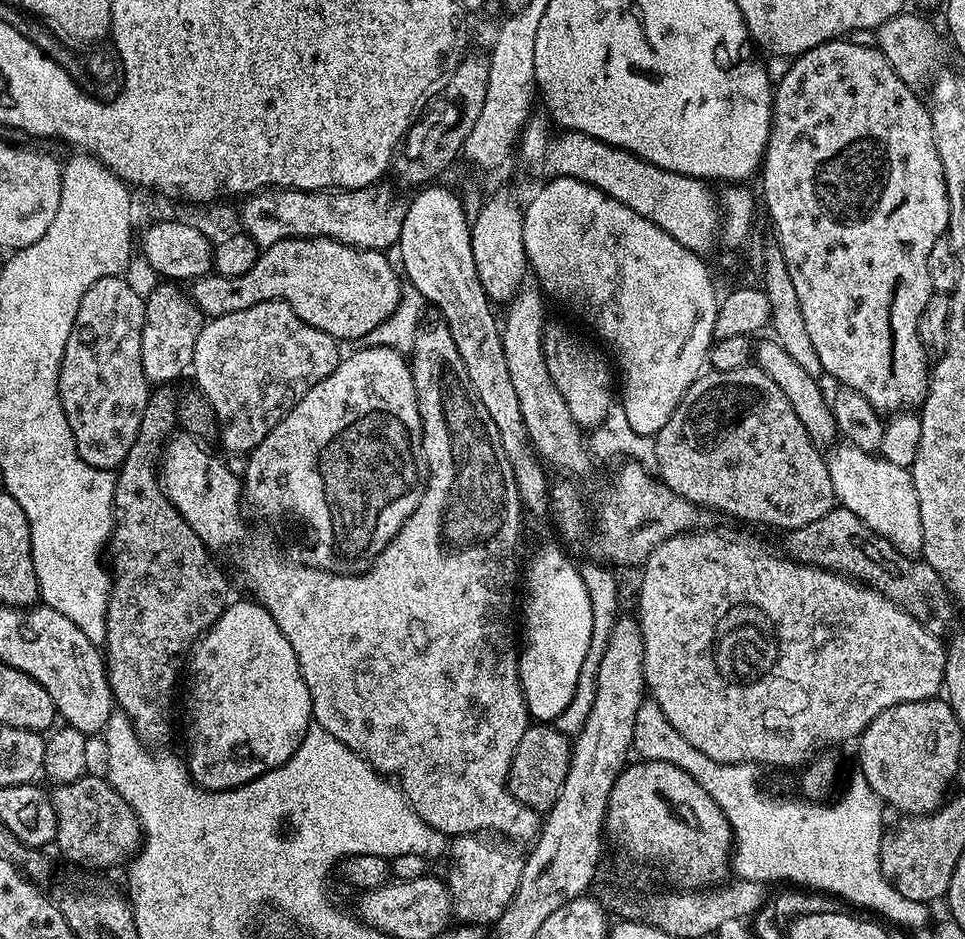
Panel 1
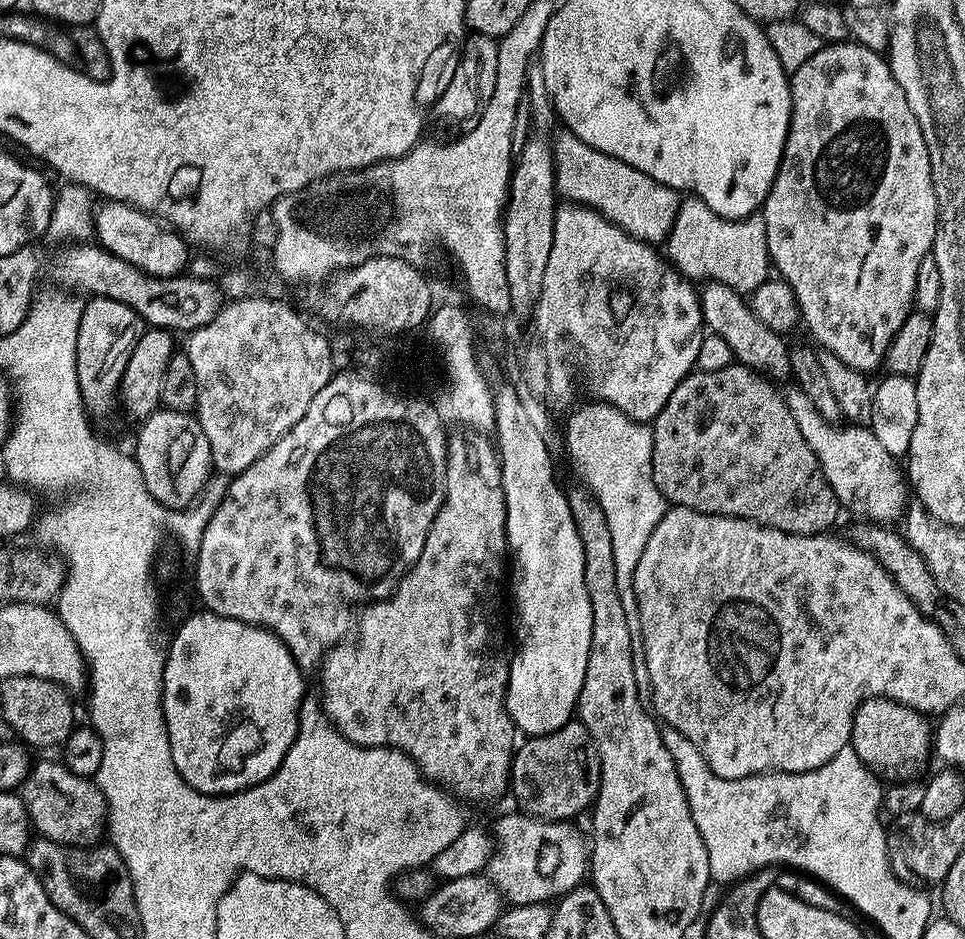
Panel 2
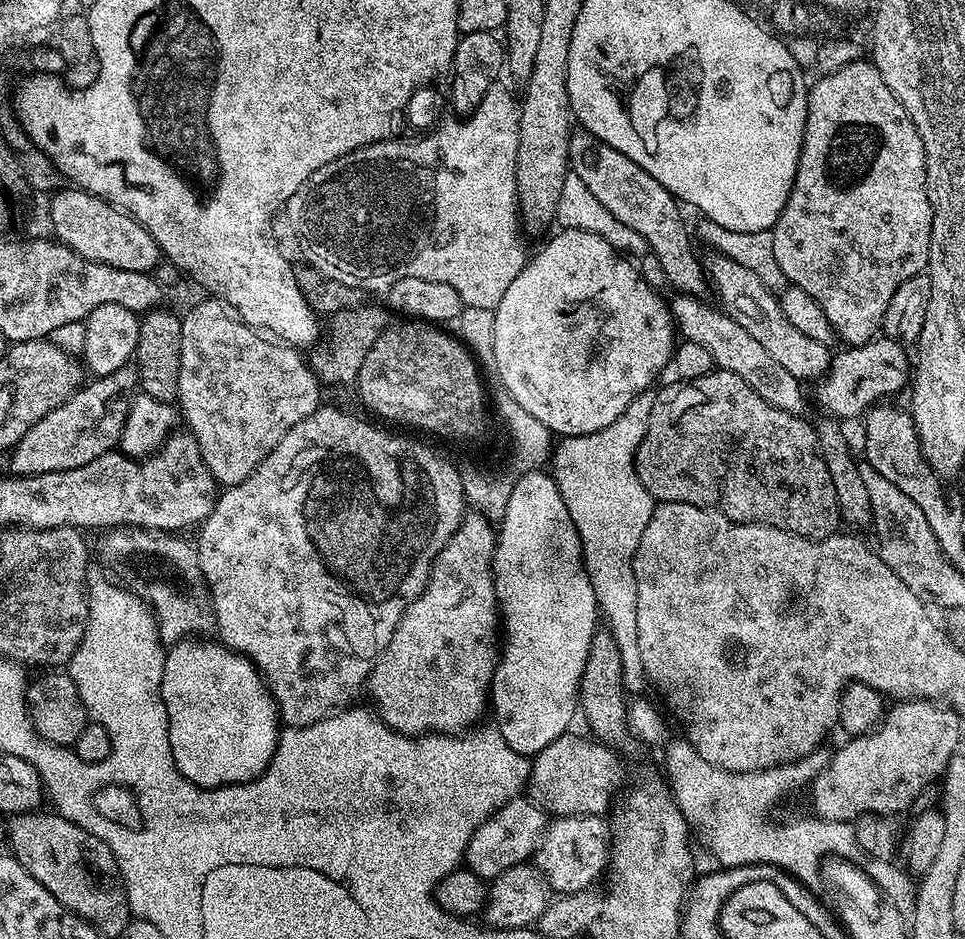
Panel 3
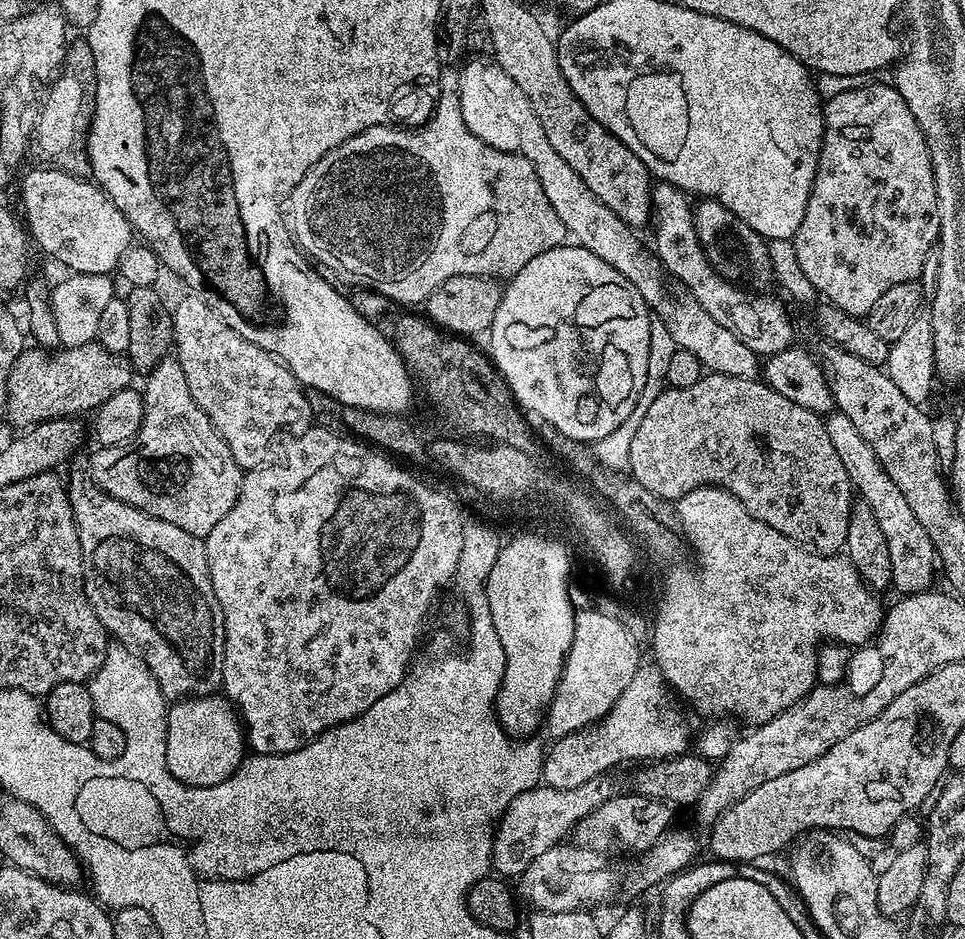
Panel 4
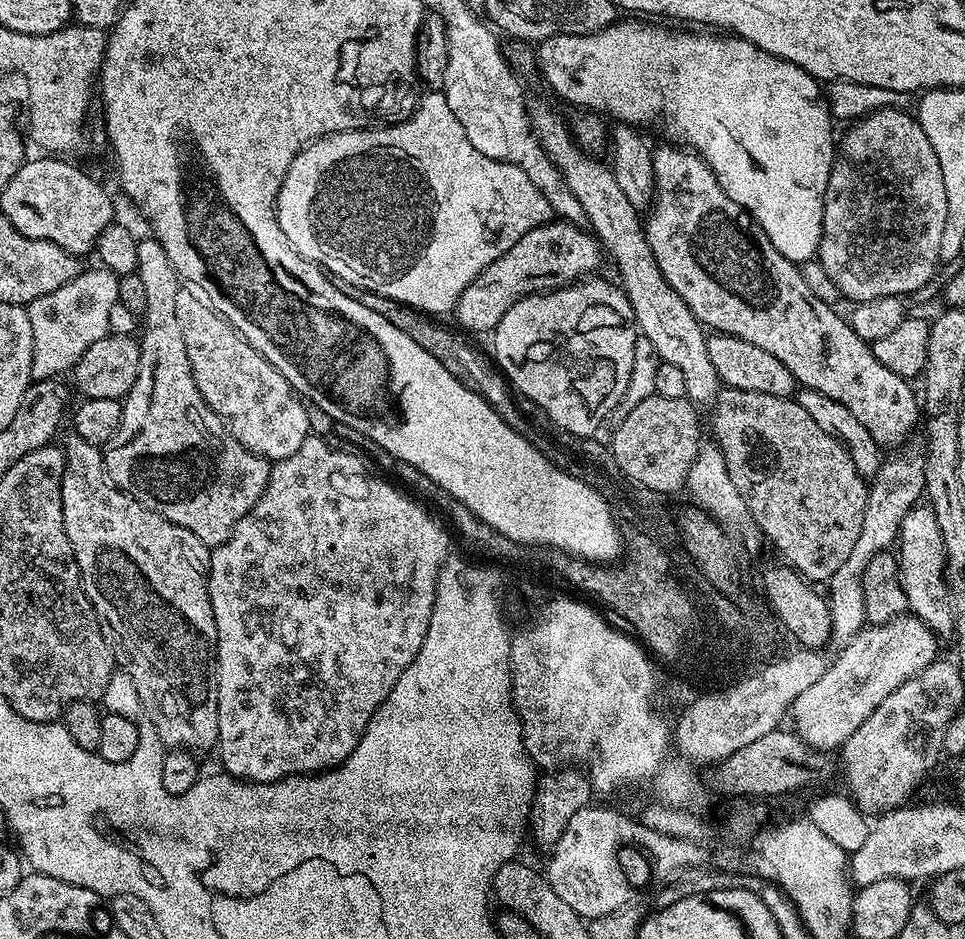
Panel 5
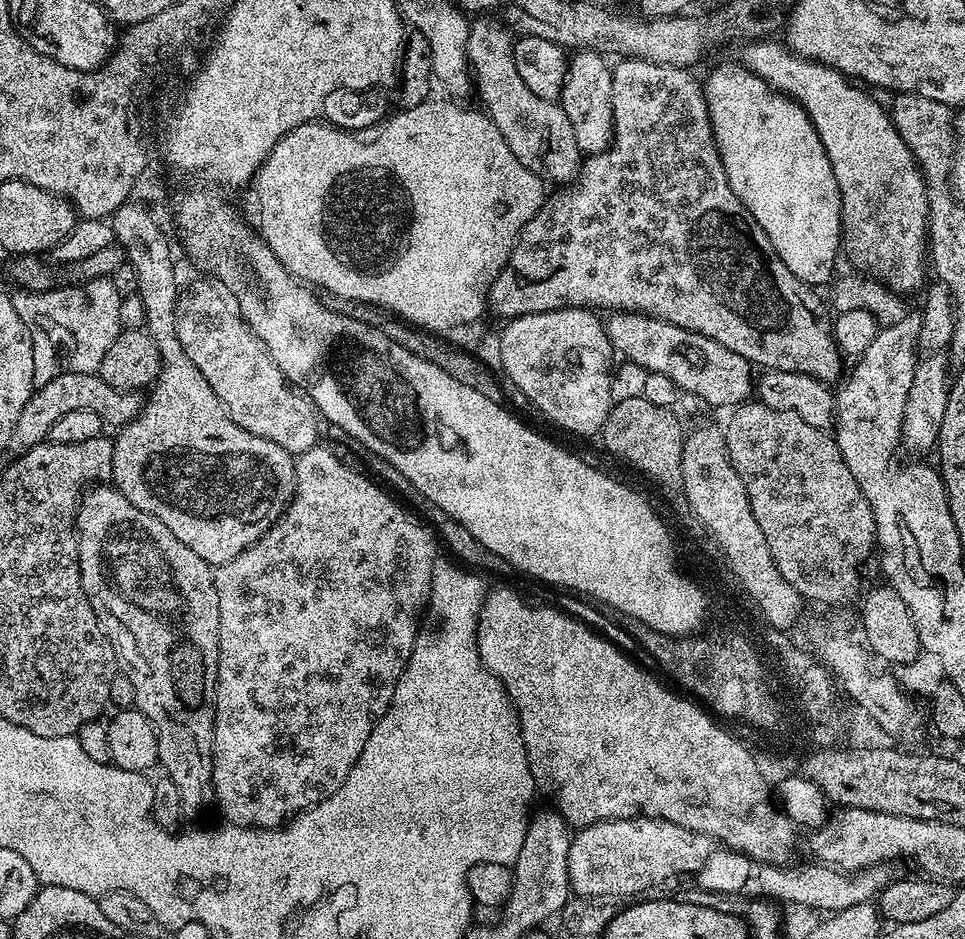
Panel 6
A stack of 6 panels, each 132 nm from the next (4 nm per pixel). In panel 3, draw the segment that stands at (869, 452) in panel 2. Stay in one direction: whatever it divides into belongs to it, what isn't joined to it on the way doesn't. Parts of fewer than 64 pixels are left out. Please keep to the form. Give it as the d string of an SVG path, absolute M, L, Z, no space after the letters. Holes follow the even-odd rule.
M676 294L673 297L670 300L670 311L675 331L685 340L698 342L698 346L710 354L713 365L719 371L738 374L738 378L742 378L742 382L746 382L746 386L750 386L758 398L766 398L766 402L770 402L770 406L778 406L778 410L797 414L805 411L801 380L774 362L766 349L747 330L742 330L742 326L738 326L738 322L729 313L714 306L711 308L703 304L703 299L694 296Z

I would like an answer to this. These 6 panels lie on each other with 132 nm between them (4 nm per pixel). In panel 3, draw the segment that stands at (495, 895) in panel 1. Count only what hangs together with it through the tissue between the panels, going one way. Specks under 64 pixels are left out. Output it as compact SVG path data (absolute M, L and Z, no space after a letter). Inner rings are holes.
M603 815L594 816L561 816L553 819L545 827L540 843L536 845L534 866L543 874L553 893L563 894L577 892L583 888L591 888L597 883L596 879L605 875L610 859L610 824Z

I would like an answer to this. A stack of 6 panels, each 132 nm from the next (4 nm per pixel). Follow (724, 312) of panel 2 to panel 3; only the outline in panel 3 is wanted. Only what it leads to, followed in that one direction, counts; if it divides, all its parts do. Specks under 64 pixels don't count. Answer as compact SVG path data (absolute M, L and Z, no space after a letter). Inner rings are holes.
M583 130L573 131L568 139L568 162L571 171L590 189L590 194L618 218L618 222L630 226L630 230L638 230L642 238L648 243L648 252L656 255L664 276L676 287L677 293L703 297L704 291L709 291L710 281L705 273L703 263L692 250L692 244L688 241L690 228L684 225L680 217L681 205L676 197L669 192L638 162L630 162L626 154L614 150L614 146L606 146L598 138L594 138Z

